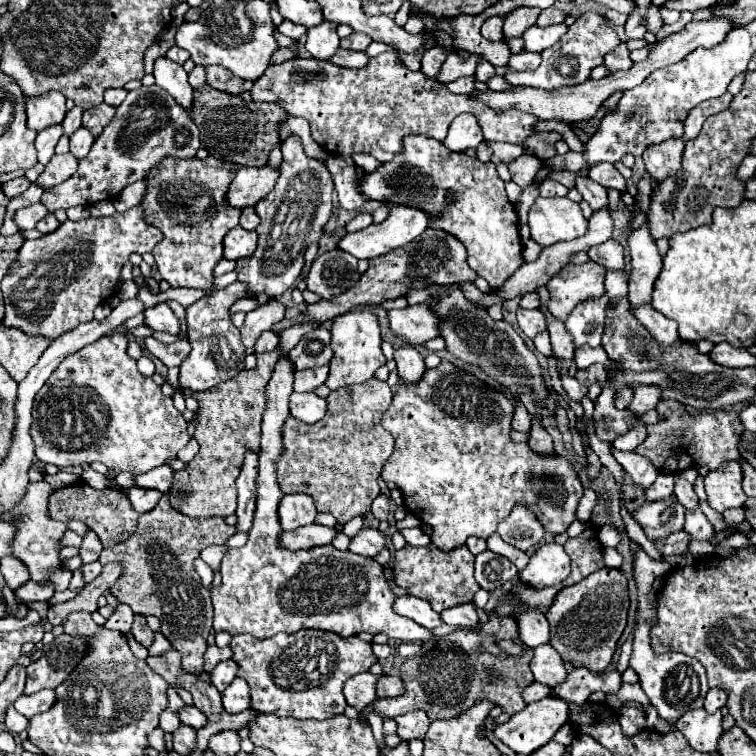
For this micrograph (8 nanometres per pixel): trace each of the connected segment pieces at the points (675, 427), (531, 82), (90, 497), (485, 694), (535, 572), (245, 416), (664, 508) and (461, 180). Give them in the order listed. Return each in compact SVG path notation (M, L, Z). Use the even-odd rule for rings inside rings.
M661 401L657 407L663 417L659 423L649 425L647 439L635 449L637 455L647 457L663 475L677 475L689 467L705 465L709 471L717 469L721 463L731 459L741 459L739 455L739 435L745 427L735 411L703 411L691 415L679 401Z
M585 11L581 17L575 19L569 31L559 39L559 43L555 43L553 47L541 53L541 65L535 71L509 69L505 79L515 87L529 85L529 87L539 87L539 89L549 89L549 91L565 87L565 85L579 85L589 77L593 67L603 65L603 57L607 55L607 51L613 51L615 47L619 47L619 43L621 39L601 15L593 11Z
M77 481L69 487L57 489L51 493L49 499L49 515L55 521L69 523L71 519L83 521L89 529L97 533L103 547L113 547L115 543L123 543L123 539L129 539L135 533L139 513L133 511L127 493L121 493L117 489L93 489L85 481Z
M489 613L489 623L481 625L479 631L455 631L447 637L441 637L431 653L411 657L401 665L401 679L405 683L403 695L387 699L377 697L371 705L367 705L367 709L379 713L385 719L395 719L397 715L423 709L433 721L437 721L457 717L479 699L491 699L509 715L519 713L525 707L521 693L529 683L533 683L533 675L529 669L533 651L525 647L523 655L513 657L503 653L495 645L495 639L517 639L515 621L497 619L493 613Z
M545 543L531 555L527 567L519 573L519 581L523 585L543 589L563 583L569 573L569 555L563 551L563 547L557 543Z
M279 351L257 355L257 367L251 371L241 371L233 379L219 383L217 387L191 393L199 401L199 421L195 429L195 439L201 449L185 469L175 471L175 483L169 491L171 505L189 517L227 517L235 511L235 479L243 465L243 455L247 449L259 449L261 435L261 415L265 409L265 385L271 377L271 369Z
M671 495L661 501L641 505L633 513L633 519L645 529L647 537L653 541L653 539L667 537L667 535L683 529L685 507Z
M407 135L403 139L403 153L395 155L393 161L383 163L375 173L365 173L361 177L361 191L375 201L387 201L391 205L411 205L421 207L429 215L437 217L431 227L453 233L465 247L469 255L469 267L477 271L479 277L487 279L489 285L501 287L521 265L523 265L523 245L519 239L519 217L513 203L505 195L503 179L497 175L495 163L479 163L479 159L465 153L453 153L443 147L441 141L429 139L425 135ZM447 191L455 191L455 203L447 201Z

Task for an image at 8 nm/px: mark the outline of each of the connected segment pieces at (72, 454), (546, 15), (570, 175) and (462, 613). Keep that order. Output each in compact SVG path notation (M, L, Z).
M111 333L59 363L51 379L47 379L47 383L35 395L31 437L39 461L53 463L59 469L101 461L113 473L129 471L135 477L177 459L177 451L189 441L187 421L173 407L173 399L165 397L161 387L151 377L143 377L137 371L135 359L127 357L125 351L127 337L123 333Z
M547 7L541 11L539 19L537 19L537 25L539 27L547 27L547 25L553 25L553 23L563 23L565 19L565 13L559 11L557 7Z
M582 169L581 171L570 172L570 171L556 171L548 174L552 175L552 179L559 181L561 184L565 185L568 189L573 189L575 185L575 177L577 175L585 175L587 176L587 169Z
M465 603L465 605L455 605L447 611L441 613L443 621L447 625L477 625L479 623L479 617L477 617L477 607L475 603Z

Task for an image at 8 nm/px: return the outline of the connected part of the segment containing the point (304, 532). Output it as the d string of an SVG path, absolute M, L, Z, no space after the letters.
M315 523L315 525L299 527L295 531L283 531L281 545L291 551L311 549L311 547L319 547L319 545L331 545L335 535L337 535L337 529L323 527L323 525Z

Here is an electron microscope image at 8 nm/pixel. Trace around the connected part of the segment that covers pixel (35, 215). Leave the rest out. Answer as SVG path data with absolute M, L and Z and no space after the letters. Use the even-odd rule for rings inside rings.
M35 203L31 207L25 207L25 209L17 209L15 211L15 225L23 231L23 229L33 229L37 221L41 221L43 217L47 215L47 209L41 205L41 203Z

